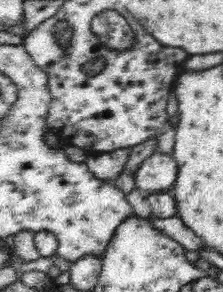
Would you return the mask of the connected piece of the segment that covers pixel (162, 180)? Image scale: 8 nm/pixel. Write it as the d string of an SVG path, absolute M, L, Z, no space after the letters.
M155 151L140 164L135 174L137 190L145 197L170 192L177 178L177 163L171 154Z

